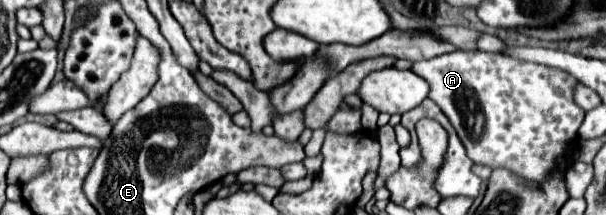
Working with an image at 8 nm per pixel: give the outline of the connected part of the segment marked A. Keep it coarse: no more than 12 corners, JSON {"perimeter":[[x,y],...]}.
{"perimeter":[[415,61],[475,163],[541,183],[585,111],[565,71]]}

